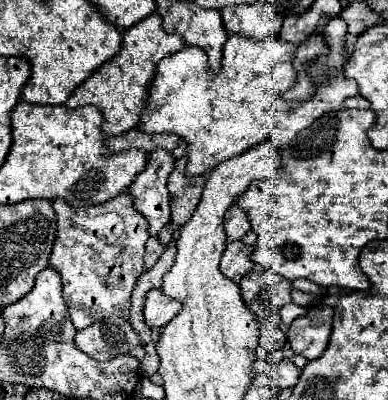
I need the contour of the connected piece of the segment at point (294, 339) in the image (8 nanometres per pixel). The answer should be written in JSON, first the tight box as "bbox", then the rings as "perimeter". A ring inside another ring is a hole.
{"bbox":[288,303,334,359],"perimeter":[[[320,303],[320,305],[308,307],[306,315],[294,319],[288,331],[288,341],[294,353],[306,359],[320,357],[320,353],[324,353],[330,341],[332,315],[334,315],[334,309]]]}

